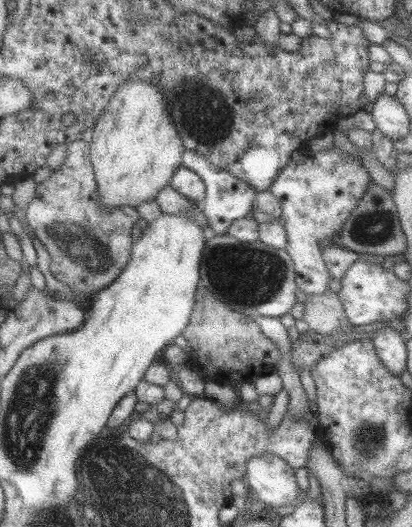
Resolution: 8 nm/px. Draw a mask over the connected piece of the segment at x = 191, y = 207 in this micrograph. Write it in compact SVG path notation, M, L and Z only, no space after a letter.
M169 184L156 193L153 198L166 214L177 214L178 216L189 216L199 228L207 228L207 216L201 211L199 205L189 201L184 195L176 192Z

